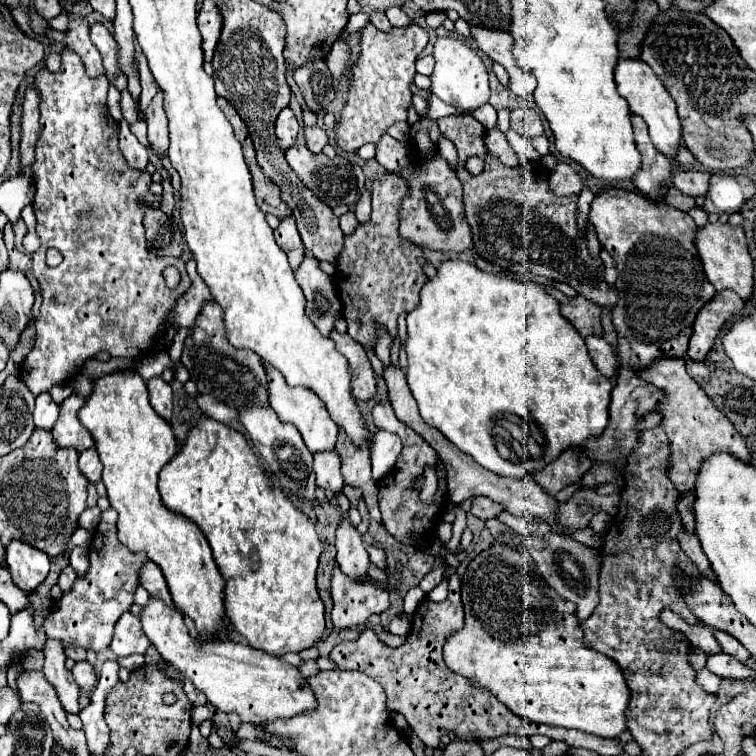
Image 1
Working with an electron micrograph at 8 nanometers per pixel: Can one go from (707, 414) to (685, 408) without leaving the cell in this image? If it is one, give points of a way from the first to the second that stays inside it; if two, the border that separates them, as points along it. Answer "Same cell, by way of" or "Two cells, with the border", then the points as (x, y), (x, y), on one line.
Same cell, by way of (696, 411)

